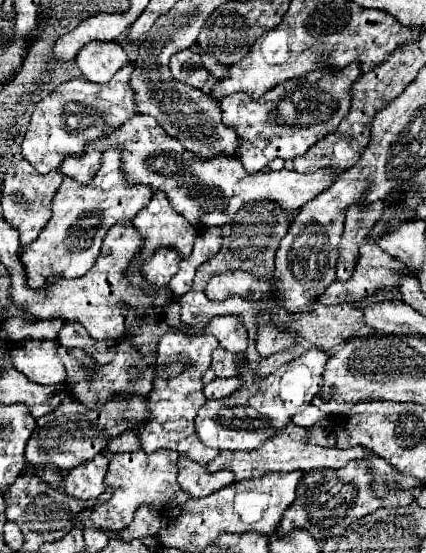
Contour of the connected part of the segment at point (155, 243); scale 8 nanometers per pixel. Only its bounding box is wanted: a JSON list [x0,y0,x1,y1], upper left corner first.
[132,191,198,259]

